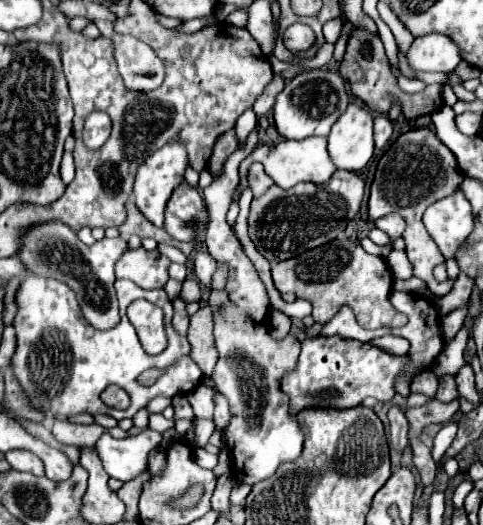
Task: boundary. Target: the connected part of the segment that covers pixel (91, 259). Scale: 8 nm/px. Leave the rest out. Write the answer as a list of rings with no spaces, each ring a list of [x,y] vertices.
[[[46,221],[46,225],[34,225],[34,229],[26,233],[26,241],[22,243],[22,249],[18,249],[18,257],[22,265],[26,265],[28,275],[52,277],[66,283],[76,293],[80,309],[90,325],[94,325],[96,329],[110,329],[120,321],[114,291],[114,263],[126,249],[128,245],[122,237],[104,237],[88,247],[68,225],[62,225],[62,221]]]

